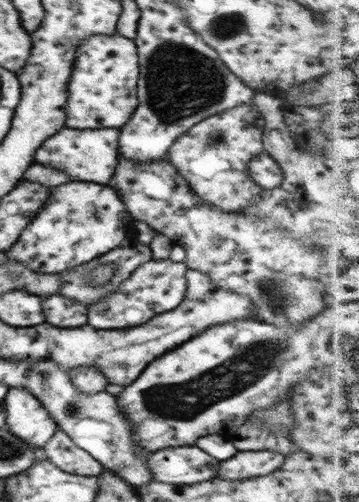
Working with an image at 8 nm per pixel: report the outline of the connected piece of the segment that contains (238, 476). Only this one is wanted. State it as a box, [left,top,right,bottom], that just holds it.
[217,450,286,480]

